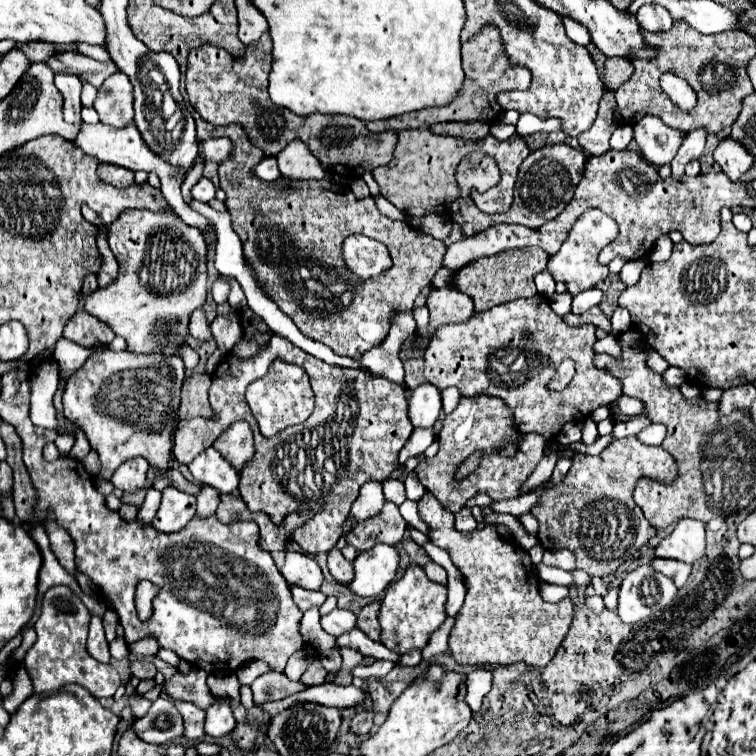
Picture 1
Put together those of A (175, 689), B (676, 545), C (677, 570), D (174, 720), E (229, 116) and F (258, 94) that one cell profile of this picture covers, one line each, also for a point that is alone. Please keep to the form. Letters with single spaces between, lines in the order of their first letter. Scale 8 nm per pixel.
A
B
C
D
E F

